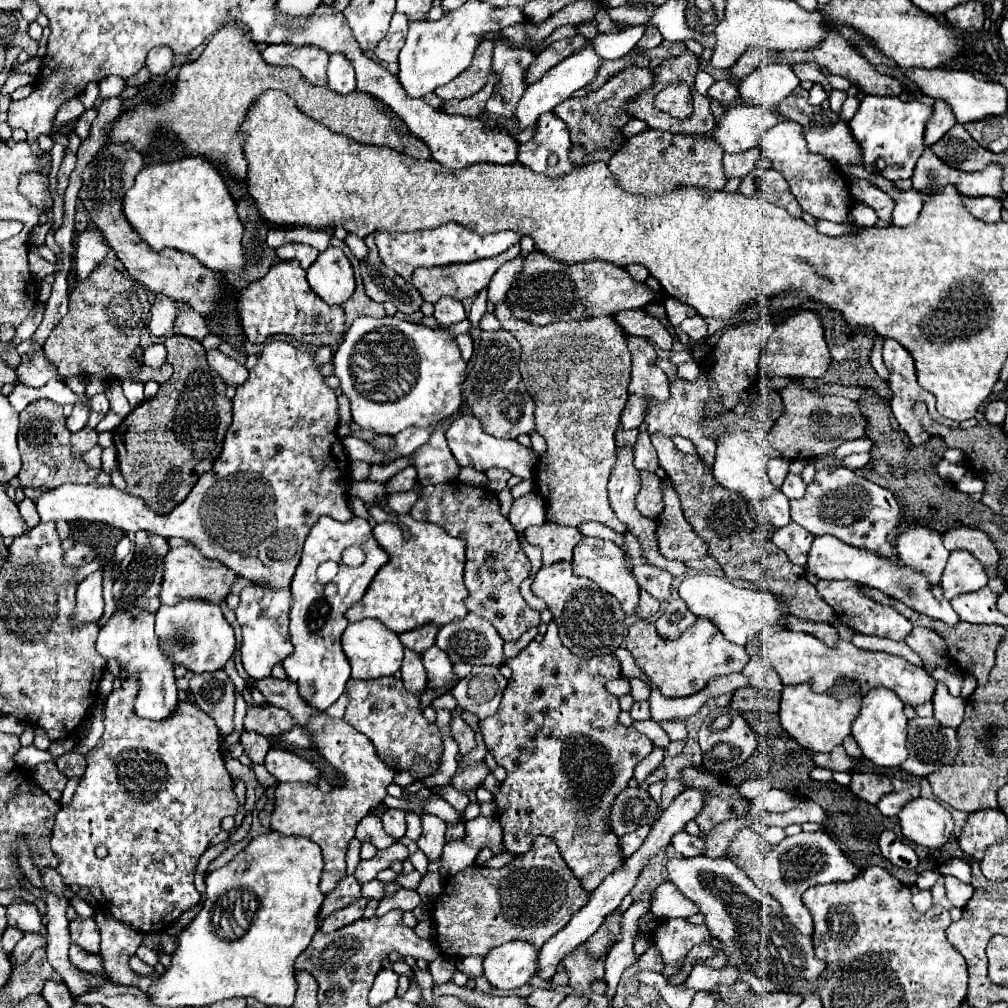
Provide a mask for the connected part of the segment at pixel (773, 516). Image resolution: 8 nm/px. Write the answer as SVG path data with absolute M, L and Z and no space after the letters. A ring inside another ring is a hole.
M774 492L770 498L764 498L762 500L768 516L770 516L770 522L780 528L784 524L790 522L790 506L788 506L788 498L782 494L782 492Z

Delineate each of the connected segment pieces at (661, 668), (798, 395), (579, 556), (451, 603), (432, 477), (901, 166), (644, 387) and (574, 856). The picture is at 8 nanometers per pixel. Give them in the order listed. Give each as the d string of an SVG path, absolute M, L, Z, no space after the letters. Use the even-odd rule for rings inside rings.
M698 618L678 640L654 640L654 626L650 622L638 620L628 628L626 650L632 652L636 664L654 680L668 698L680 698L700 692L712 678L742 672L748 662L744 646L732 644L724 634L708 620Z
M796 380L782 390L782 400L784 414L772 426L768 440L788 460L808 460L832 454L842 442L864 436L866 418L854 400L840 396L818 396L816 392L802 388Z
M582 538L576 548L574 548L574 560L572 560L572 568L576 572L576 576L584 576L594 580L602 590L612 592L612 596L616 596L622 602L622 610L626 614L634 614L636 612L636 602L638 602L638 592L640 586L634 578L634 574L628 570L626 558L624 558L624 550L620 546L616 546L610 540L602 540L602 538Z
M400 514L394 522L386 520L374 528L376 542L388 552L390 560L378 570L360 602L346 610L350 622L376 618L396 634L416 630L426 624L446 626L468 614L464 586L464 540L450 536L444 528L418 522L410 514Z
M436 428L430 442L416 450L412 458L412 466L418 470L418 482L422 486L452 482L460 472L460 464L454 460L454 454L446 444L442 428Z
M864 96L852 120L848 122L852 138L862 150L862 162L868 172L880 174L890 182L912 176L918 158L924 152L924 126L932 114L932 106L918 100L900 100L898 96Z
M626 334L626 344L628 344L628 350L632 354L632 372L630 372L630 384L628 384L628 404L626 404L626 408L624 408L622 416L620 416L620 426L624 430L632 430L632 428L638 428L644 422L648 402L650 400L666 402L670 398L670 390L668 390L666 374L656 364L658 356L656 356L654 346L648 340L636 338L636 336L630 336L630 334Z
M554 622L548 624L540 642L530 642L518 656L510 658L506 666L510 666L512 676L504 690L500 710L480 722L486 748L494 754L498 766L504 766L508 772L500 792L494 796L498 806L496 816L504 828L506 850L524 854L536 836L550 836L556 840L560 854L584 890L592 892L624 862L618 836L612 834L608 826L608 810L618 792L628 786L636 764L652 752L654 744L636 728L626 728L618 720L620 702L606 690L606 682L620 678L620 660L614 654L596 658L572 656L560 642Z

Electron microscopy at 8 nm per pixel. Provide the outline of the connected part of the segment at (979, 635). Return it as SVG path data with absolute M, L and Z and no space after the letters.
M862 586L860 590L862 590L864 596L872 598L874 602L882 602L886 606L892 606L896 612L900 612L904 618L908 618L912 622L912 626L922 626L922 628L934 630L938 636L944 638L944 642L948 646L948 658L950 658L950 662L954 662L958 668L962 668L964 674L972 674L978 680L978 686L984 686L988 682L988 672L994 666L994 652L996 652L996 648L998 648L1004 632L1006 632L1002 626L996 626L996 624L970 624L970 622L960 622L956 626L948 626L944 622L936 622L932 618L928 620L922 614L916 614L914 610L908 610L902 602L896 602L894 598L888 598L880 590L874 590L874 588L868 588L868 586Z

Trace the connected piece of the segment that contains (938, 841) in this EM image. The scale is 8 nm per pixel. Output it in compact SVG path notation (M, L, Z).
M916 798L908 802L900 814L902 834L928 848L942 848L954 830L954 822L950 812L936 800L930 798Z

